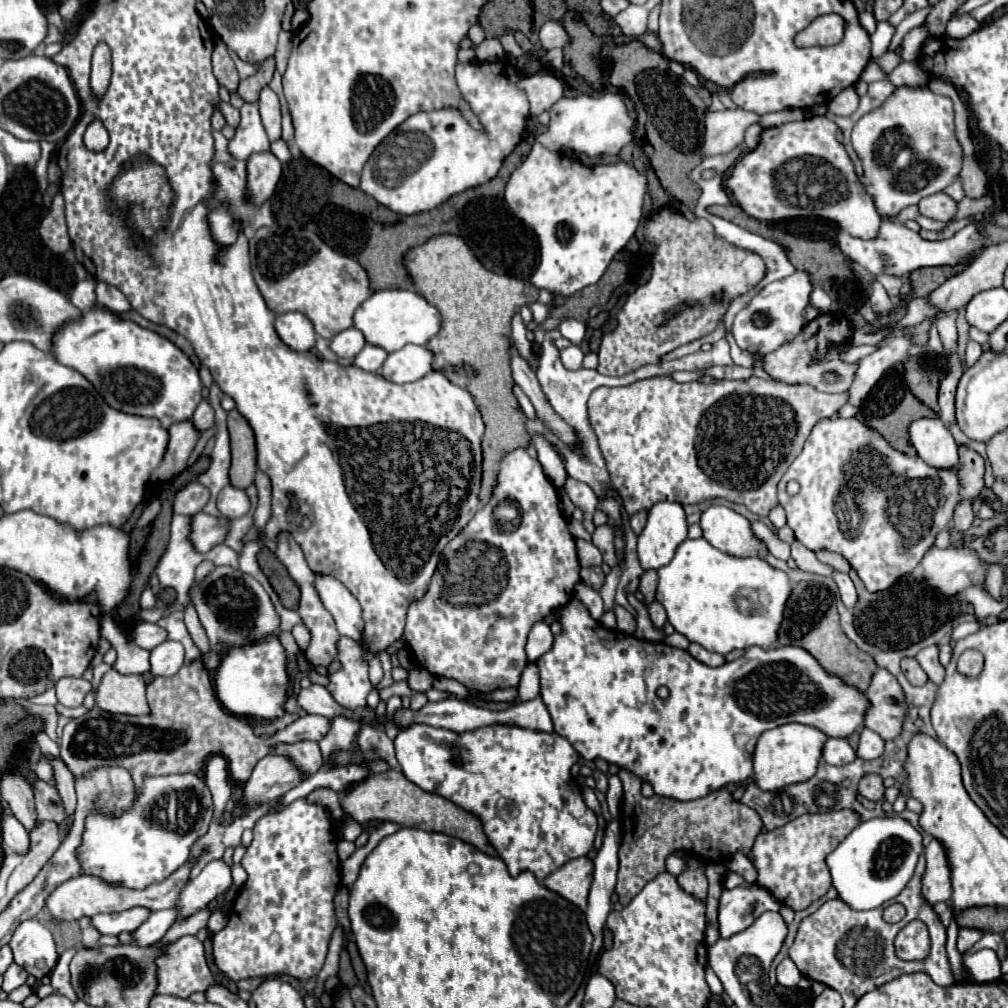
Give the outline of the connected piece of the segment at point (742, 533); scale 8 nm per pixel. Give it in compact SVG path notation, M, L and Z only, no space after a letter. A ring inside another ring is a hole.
M709 506L701 514L699 526L703 530L703 538L721 552L735 556L755 554L761 558L767 554L763 542L755 542L755 538L751 538L749 520L727 506Z

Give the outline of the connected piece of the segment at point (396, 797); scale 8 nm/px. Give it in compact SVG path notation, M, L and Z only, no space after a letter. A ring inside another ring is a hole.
M387 770L383 774L371 774L365 780L357 782L343 794L343 812L351 816L359 824L369 822L397 822L401 826L413 826L429 832L443 832L449 836L455 836L467 844L473 844L475 848L483 850L485 854L495 856L495 848L487 842L487 836L483 834L483 826L479 818L475 818L471 812L465 812L463 808L455 806L451 800L431 794L415 786L411 780L405 778L399 770Z

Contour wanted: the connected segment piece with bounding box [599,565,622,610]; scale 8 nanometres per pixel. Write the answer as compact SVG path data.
M619 565L612 568L609 576L605 578L605 584L603 584L603 588L599 590L599 594L603 596L603 602L605 602L605 610L611 610L611 608L615 606L615 604L613 604L613 600L615 600L616 590L621 573L622 569Z

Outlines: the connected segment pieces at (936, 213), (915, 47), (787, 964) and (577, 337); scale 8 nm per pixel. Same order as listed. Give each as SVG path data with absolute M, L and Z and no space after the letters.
M937 192L919 202L919 212L927 218L947 222L957 214L957 202L949 198L945 192Z
M919 26L919 28L913 28L905 38L903 38L903 48L901 48L901 56L903 60L915 60L919 58L919 52L921 52L921 44L923 40L929 36L927 28L925 26Z
M785 958L779 966L777 966L777 980L783 986L797 986L797 982L803 978L803 974L797 970L795 962L791 958Z
M565 318L561 320L559 324L559 330L565 338L569 338L573 344L579 344L585 336L585 324L583 322L577 322L577 320L571 320L571 318Z

